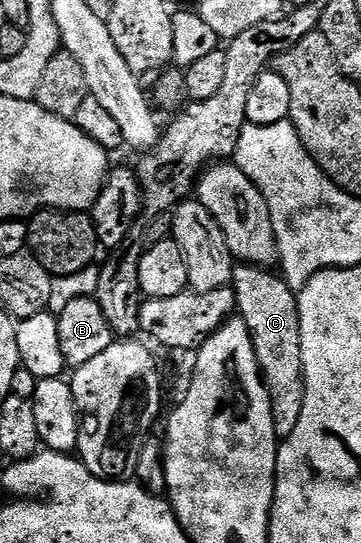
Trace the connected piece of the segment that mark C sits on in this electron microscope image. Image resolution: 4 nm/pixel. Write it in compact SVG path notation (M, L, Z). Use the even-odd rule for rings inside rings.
M240 264L233 269L231 287L234 293L236 293L236 308L238 311L238 317L246 324L246 328L250 332L250 340L254 344L254 352L256 353L256 359L260 365L260 375L264 377L264 387L266 392L270 396L270 408L272 409L272 419L274 420L274 432L277 439L283 440L289 438L294 432L294 428L298 424L298 416L302 416L302 404L304 403L304 397L306 396L306 384L304 383L304 365L302 364L302 328L300 327L300 303L298 301L297 291L292 290L288 283L284 281L283 277L279 273L273 272L271 269L263 266L249 266L247 264Z

